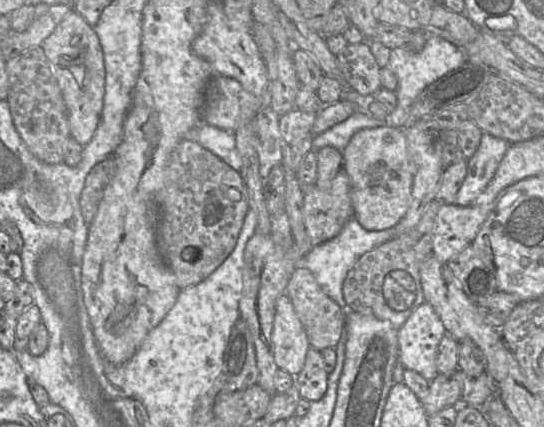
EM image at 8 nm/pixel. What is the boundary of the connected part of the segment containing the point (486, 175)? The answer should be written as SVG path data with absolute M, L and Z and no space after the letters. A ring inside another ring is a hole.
M485 132L482 133L477 151L467 161L469 172L466 182L462 182L453 204L469 206L474 203L494 176L499 163L510 146L511 143L506 140Z

